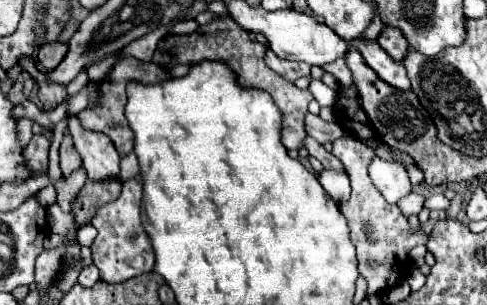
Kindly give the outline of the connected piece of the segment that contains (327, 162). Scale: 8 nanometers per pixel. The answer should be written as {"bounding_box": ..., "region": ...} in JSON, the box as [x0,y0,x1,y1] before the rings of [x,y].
{"bounding_box":[303,138,343,170],"region":[[[305,138],[303,140],[303,148],[307,148],[307,152],[309,152],[309,156],[313,156],[313,158],[317,158],[321,164],[323,164],[323,168],[331,168],[331,170],[343,170],[343,164],[339,164],[339,160],[335,160],[335,156],[331,156],[331,152],[327,152],[317,140],[313,140],[313,138]]]}

